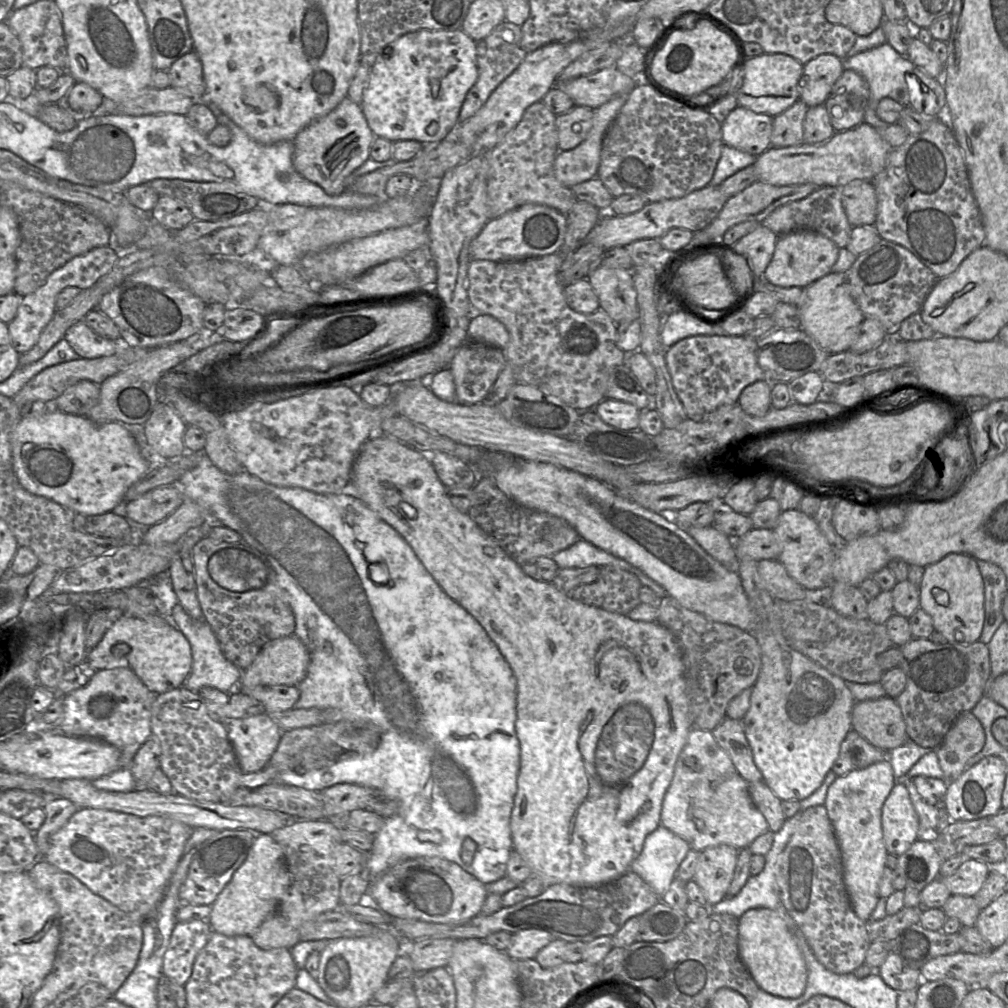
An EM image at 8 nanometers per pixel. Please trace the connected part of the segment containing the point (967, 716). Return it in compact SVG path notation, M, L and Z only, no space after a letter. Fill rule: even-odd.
M971 711L961 713L937 748L944 778L957 779L966 769L967 762L985 745L985 732Z

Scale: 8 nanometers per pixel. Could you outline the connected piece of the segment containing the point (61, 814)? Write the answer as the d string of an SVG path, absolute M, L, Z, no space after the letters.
M55 798L44 806L46 818L35 833L39 859L42 859L51 846L53 835L58 832L77 811L76 804L66 798Z

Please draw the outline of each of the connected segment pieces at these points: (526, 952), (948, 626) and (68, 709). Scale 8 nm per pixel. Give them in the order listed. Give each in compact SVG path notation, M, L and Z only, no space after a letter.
M524 929L512 934L512 944L506 954L513 960L534 959L539 950L555 938L547 931Z
M950 553L940 561L924 568L919 586L920 608L928 613L934 630L943 634L948 642L970 644L979 640L984 625L984 582L977 560L964 553Z
M128 667L98 670L85 686L63 696L64 711L58 730L67 736L97 738L117 747L121 753L120 765L130 767L138 749L152 735L151 712L156 696Z

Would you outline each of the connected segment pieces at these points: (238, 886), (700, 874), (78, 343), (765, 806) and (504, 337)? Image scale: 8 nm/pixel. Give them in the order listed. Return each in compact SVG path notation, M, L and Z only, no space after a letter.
M268 834L256 835L247 858L211 905L208 923L214 932L226 936L246 935L252 937L260 925L276 911L291 884L291 874L282 847Z
M729 845L709 847L700 852L693 880L701 888L709 906L727 897L738 854L739 850Z
M84 321L71 326L64 338L80 358L87 359L113 355L124 346L122 340L114 341L101 337Z
M764 781L748 782L748 790L755 807L763 814L771 832L778 832L786 817L781 802Z
M478 314L470 321L468 341L484 343L503 350L509 341L509 333L506 327L496 318Z

